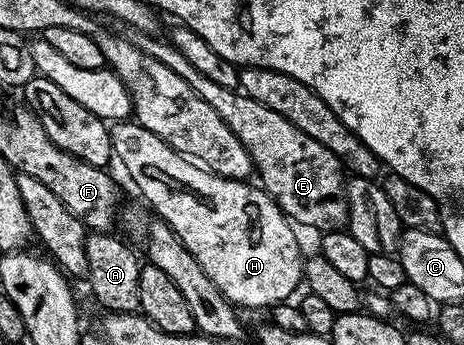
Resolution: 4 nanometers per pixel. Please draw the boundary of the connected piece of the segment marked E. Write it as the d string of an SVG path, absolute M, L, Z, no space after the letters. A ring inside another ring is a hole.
M130 30L127 38L134 43L143 53L163 61L167 69L175 69L219 117L243 141L247 153L251 157L256 174L261 174L259 180L260 186L270 199L274 199L278 209L284 213L285 218L294 224L302 223L305 227L314 227L317 233L326 231L339 231L348 224L349 206L345 200L345 184L347 182L346 172L341 166L341 162L331 153L331 149L323 149L319 141L314 141L312 137L307 137L303 129L295 129L287 117L267 109L267 105L259 105L251 97L247 97L240 90L232 91L217 84L216 81L210 81L179 49L175 49L172 42L161 40L157 35L145 35L141 31Z

